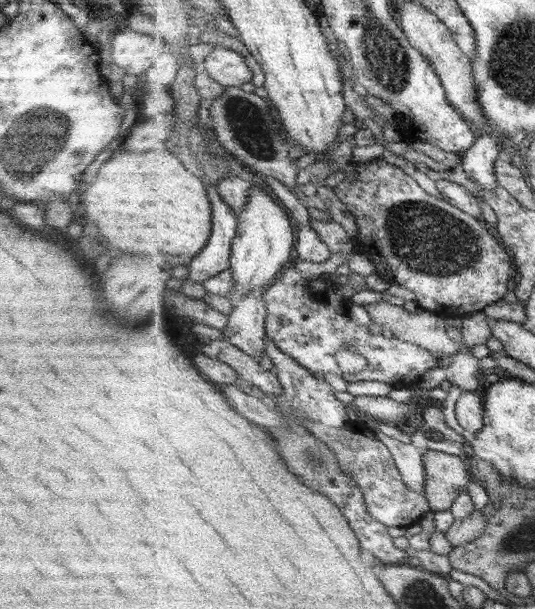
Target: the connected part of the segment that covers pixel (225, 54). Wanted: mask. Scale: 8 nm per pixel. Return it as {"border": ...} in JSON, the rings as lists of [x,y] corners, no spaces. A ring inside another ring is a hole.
{"border":[[[217,48],[204,59],[206,76],[226,87],[241,87],[253,81],[254,71],[246,57],[231,49]]]}

